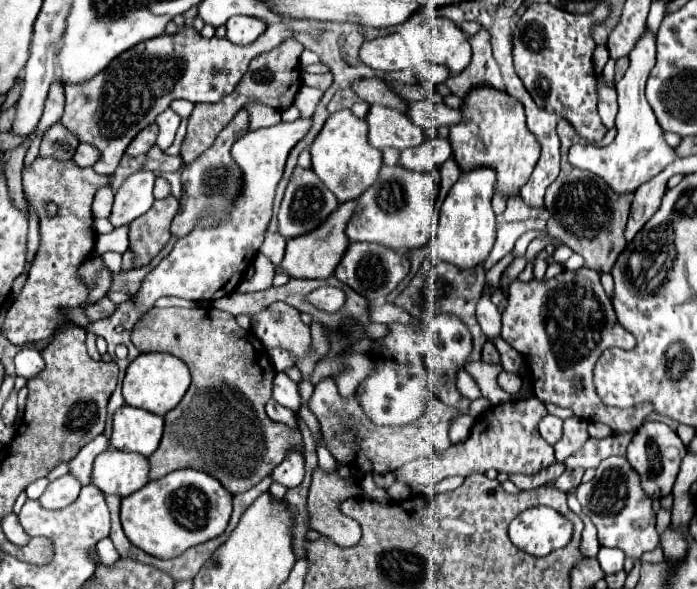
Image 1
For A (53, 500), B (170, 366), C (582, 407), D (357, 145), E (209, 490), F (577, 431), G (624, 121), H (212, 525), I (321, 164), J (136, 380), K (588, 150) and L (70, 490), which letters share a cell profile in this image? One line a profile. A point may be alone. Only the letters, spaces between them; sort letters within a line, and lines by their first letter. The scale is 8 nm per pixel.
A L
B J
C
D I
E H
F
G K

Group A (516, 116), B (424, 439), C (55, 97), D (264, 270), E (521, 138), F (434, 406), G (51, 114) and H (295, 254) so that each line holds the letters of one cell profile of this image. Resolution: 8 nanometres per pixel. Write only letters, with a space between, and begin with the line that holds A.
A E
B F
C G
D
H

